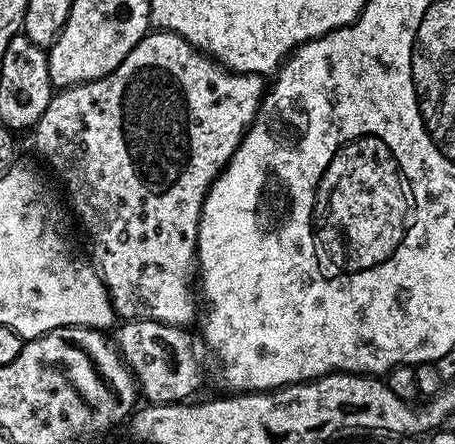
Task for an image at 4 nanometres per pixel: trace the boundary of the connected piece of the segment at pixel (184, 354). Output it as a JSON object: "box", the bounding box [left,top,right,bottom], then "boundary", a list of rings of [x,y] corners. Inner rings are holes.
{"box":[116,318,204,403],"boundary":[[[139,318],[123,321],[121,325],[117,327],[116,349],[130,367],[137,389],[147,403],[185,402],[197,395],[194,393],[202,386],[204,346],[189,334],[189,329]]]}

